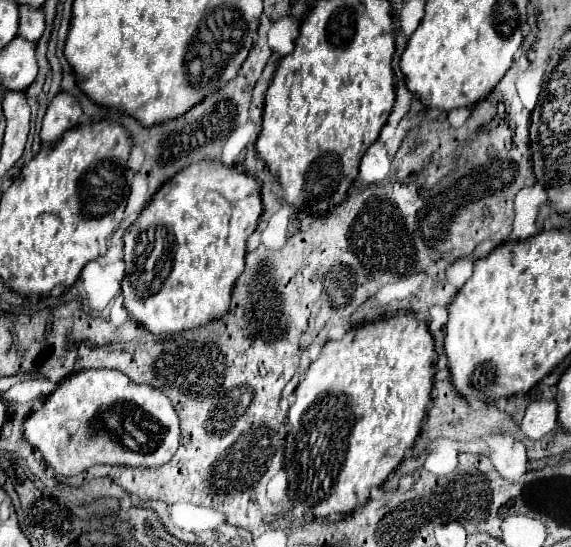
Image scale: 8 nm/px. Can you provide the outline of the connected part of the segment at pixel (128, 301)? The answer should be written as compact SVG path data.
M204 160L180 170L154 194L124 236L124 308L138 324L162 336L204 326L228 310L232 286L244 270L248 236L262 216L260 190L262 184L250 174L218 160Z

